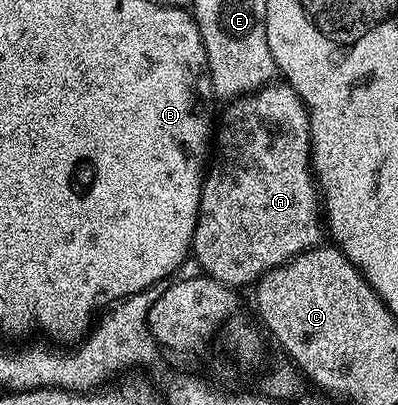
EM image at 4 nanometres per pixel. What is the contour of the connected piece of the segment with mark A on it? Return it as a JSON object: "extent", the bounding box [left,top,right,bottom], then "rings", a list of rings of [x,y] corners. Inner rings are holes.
{"extent":[191,84,324,288],"rings":[[[286,84],[263,86],[224,106],[213,134],[213,161],[203,180],[191,248],[206,277],[228,288],[250,287],[273,268],[314,250],[324,241],[321,195],[311,169],[311,118],[301,96]]]}

